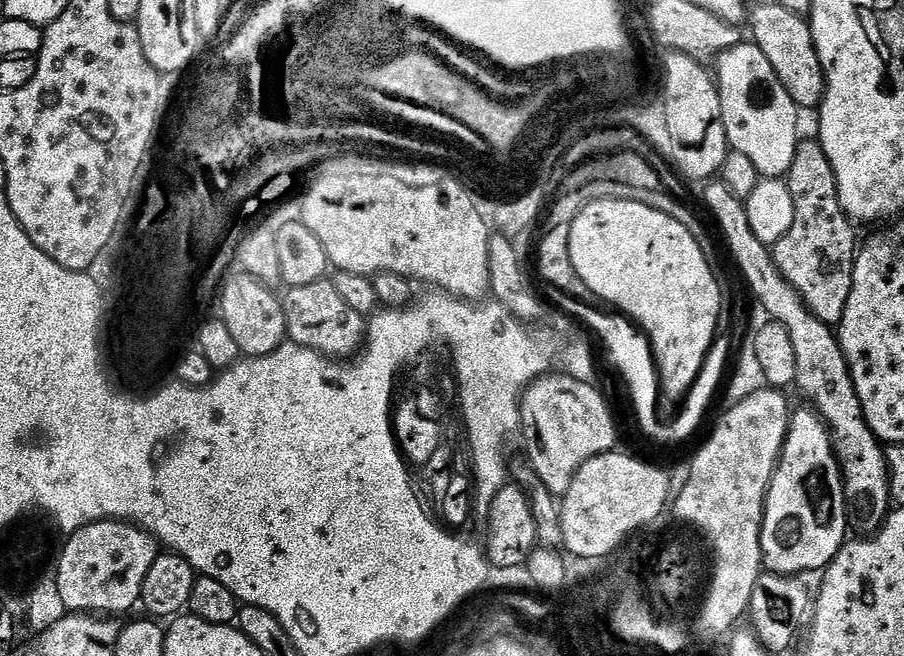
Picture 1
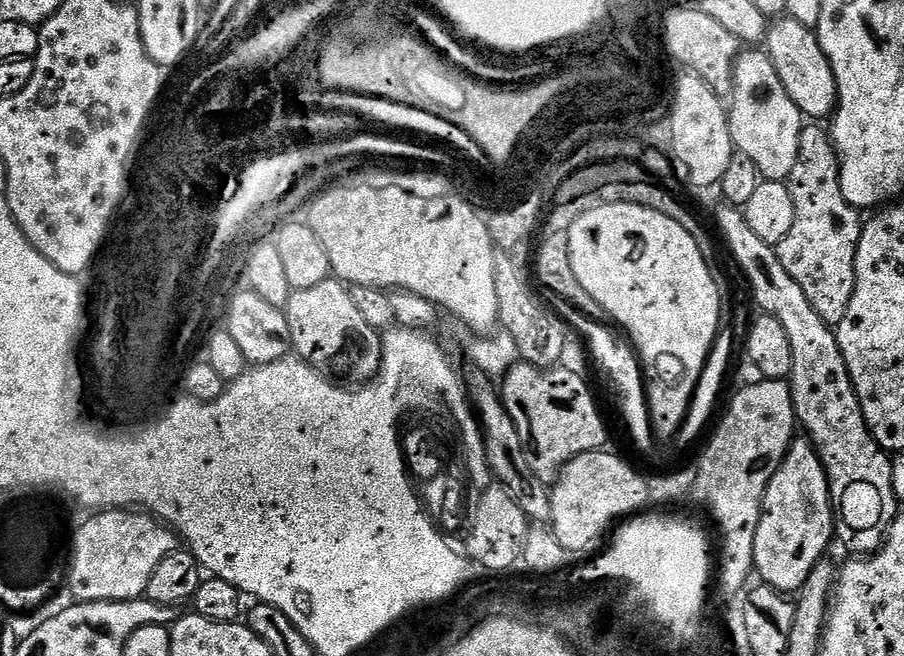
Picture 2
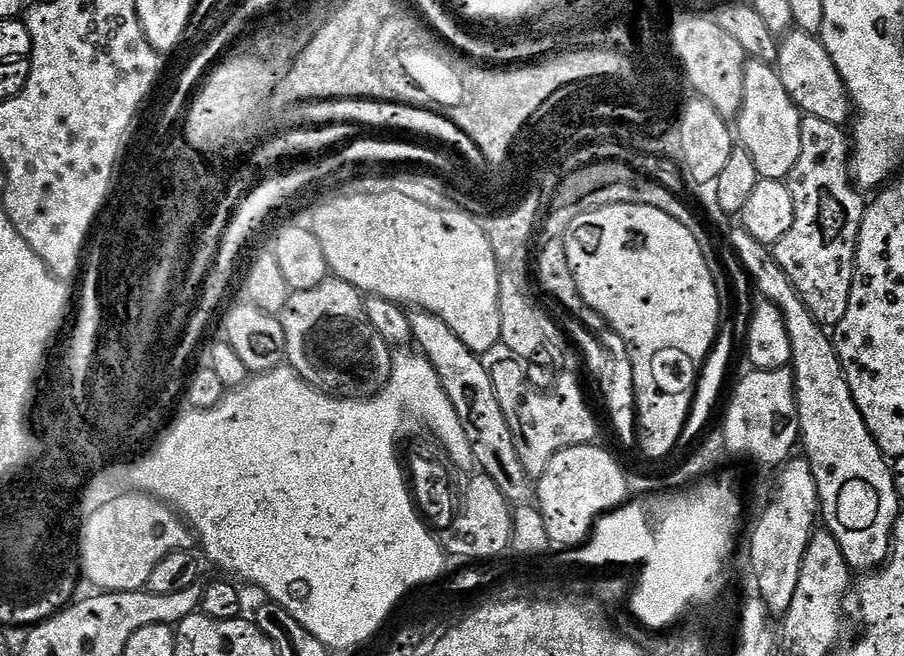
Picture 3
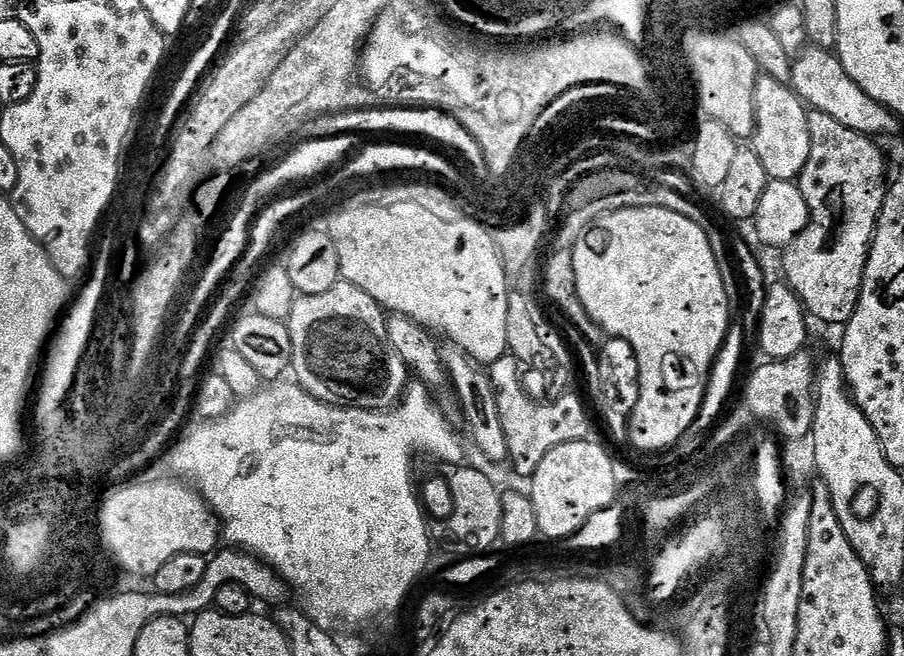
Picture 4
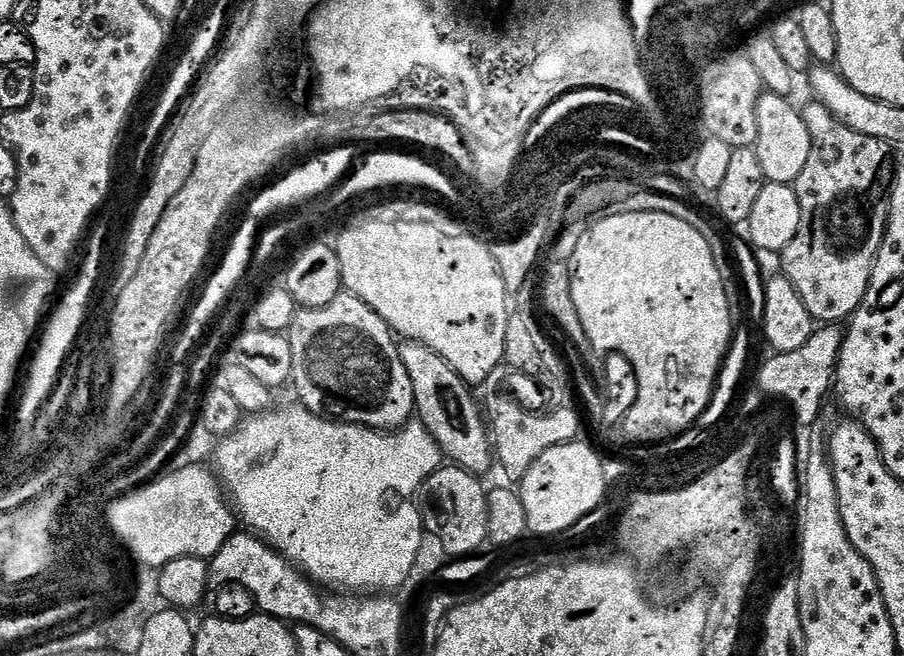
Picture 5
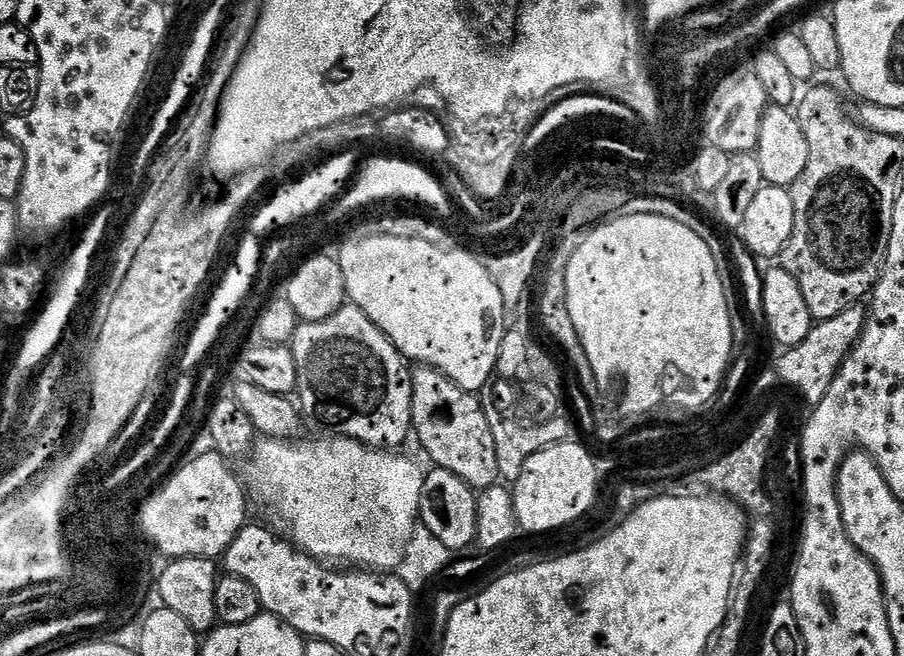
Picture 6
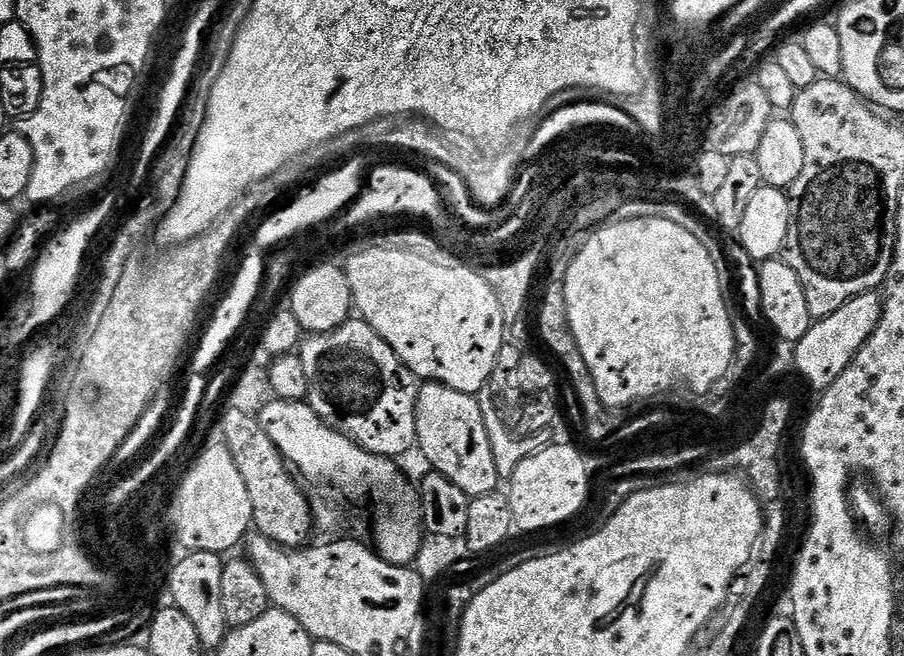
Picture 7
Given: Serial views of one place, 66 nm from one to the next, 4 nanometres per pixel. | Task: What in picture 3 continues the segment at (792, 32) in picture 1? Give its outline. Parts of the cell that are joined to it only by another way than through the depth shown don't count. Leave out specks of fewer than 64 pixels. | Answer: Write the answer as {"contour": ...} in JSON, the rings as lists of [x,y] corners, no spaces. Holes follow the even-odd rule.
{"contour":[[[793,30],[779,41],[779,46],[780,57],[776,64],[780,81],[782,86],[786,86],[786,94],[790,94],[801,113],[841,126],[847,125],[847,120],[853,119],[854,105],[848,88],[844,85],[842,74],[838,74],[823,39],[810,32]]]}

